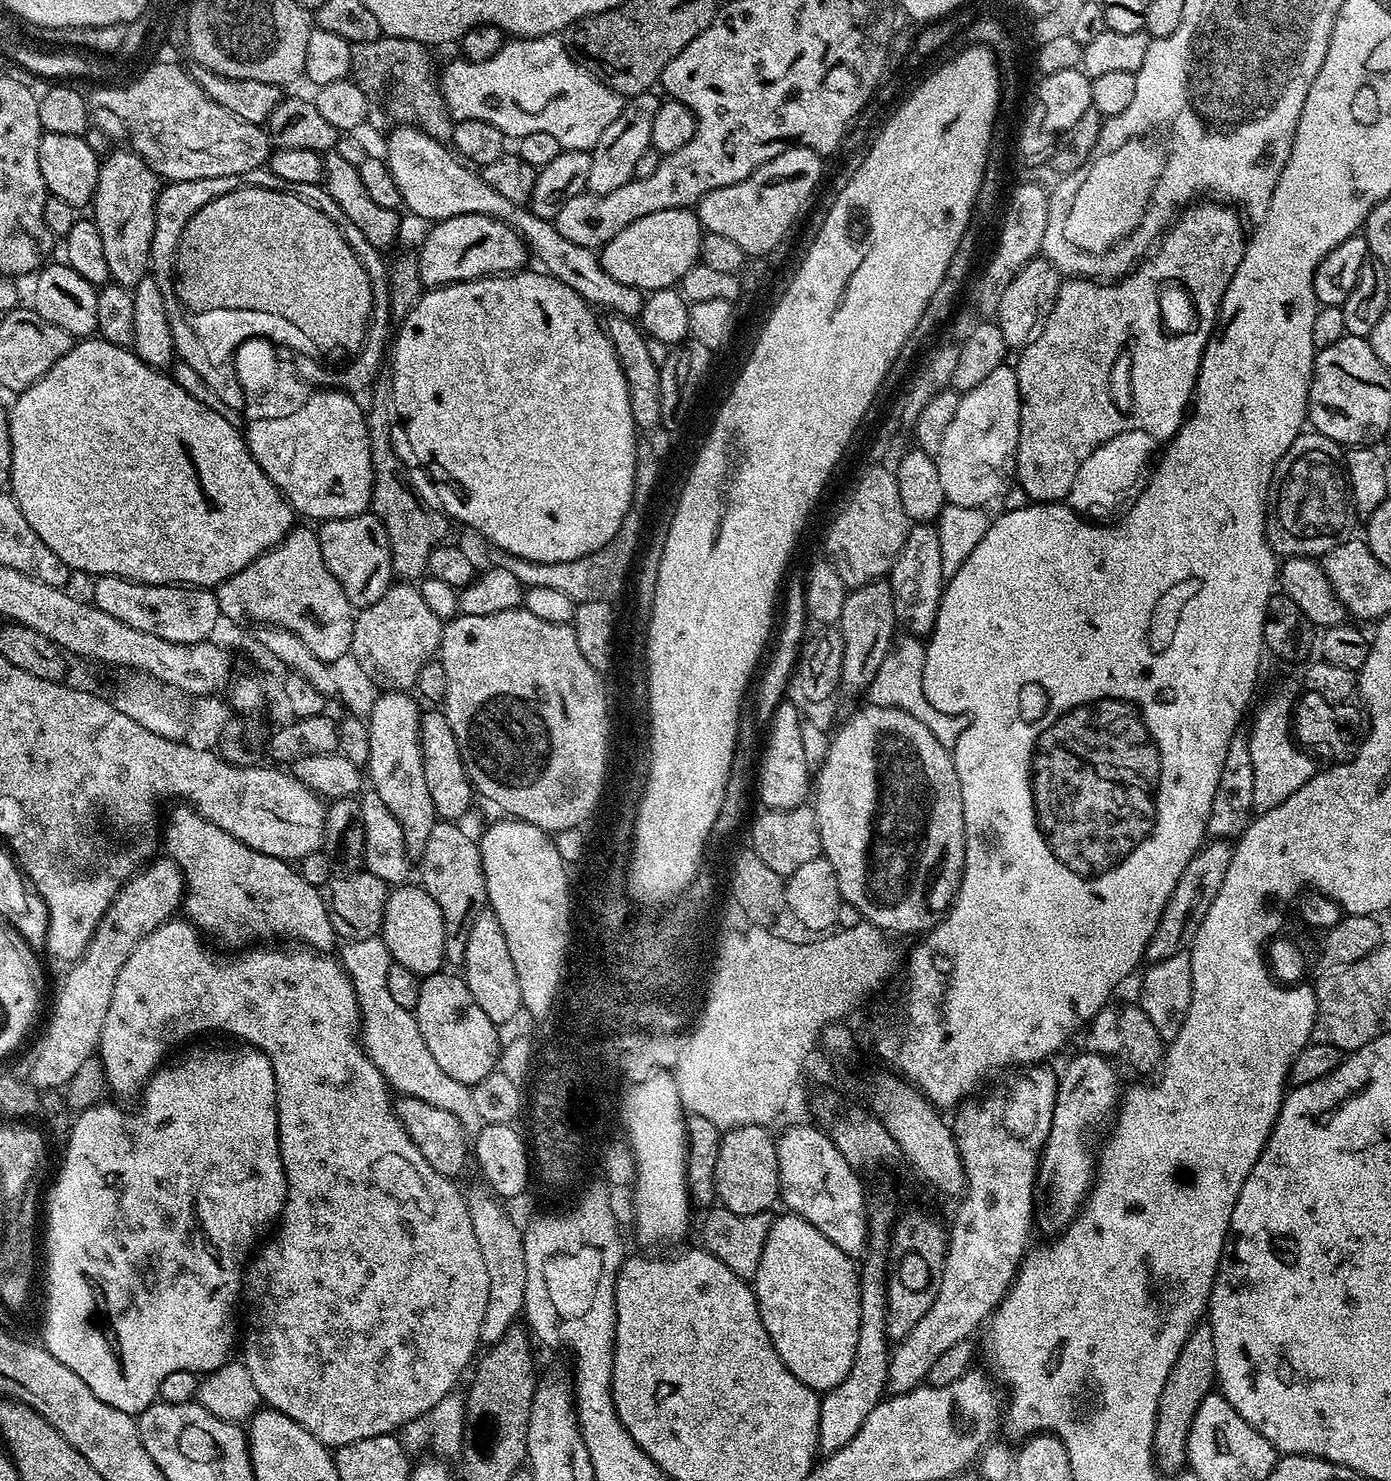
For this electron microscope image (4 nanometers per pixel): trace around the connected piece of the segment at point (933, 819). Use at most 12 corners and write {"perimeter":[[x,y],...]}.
{"perimeter":[[901,708],[835,729],[820,851],[875,928],[927,933],[962,882],[949,749]]}

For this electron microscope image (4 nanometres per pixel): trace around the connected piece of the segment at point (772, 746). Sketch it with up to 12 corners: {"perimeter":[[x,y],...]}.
{"perimeter":[[790,698],[773,712],[758,760],[765,809],[803,805],[810,771],[802,716]]}

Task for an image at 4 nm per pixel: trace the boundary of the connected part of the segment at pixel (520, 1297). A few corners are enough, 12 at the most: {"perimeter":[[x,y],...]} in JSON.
{"perimeter":[[483,1187],[468,1190],[471,1226],[490,1275],[480,1339],[523,1313],[523,1231]]}

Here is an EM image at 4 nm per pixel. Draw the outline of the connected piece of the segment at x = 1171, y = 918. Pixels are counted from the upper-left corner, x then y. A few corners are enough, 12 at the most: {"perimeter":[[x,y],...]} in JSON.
{"perimeter":[[1209,839],[1190,858],[1144,951],[1185,951],[1230,870],[1233,845]]}

